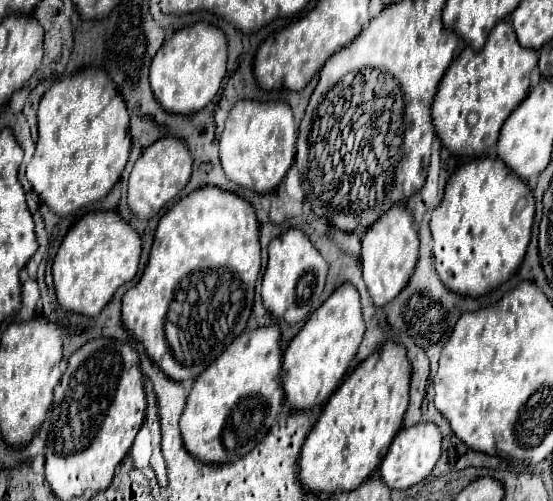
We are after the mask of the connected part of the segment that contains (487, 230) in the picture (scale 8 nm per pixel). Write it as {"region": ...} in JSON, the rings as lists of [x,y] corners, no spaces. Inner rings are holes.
{"region":[[[475,159],[459,167],[447,181],[441,205],[431,213],[433,261],[443,285],[463,297],[481,297],[497,289],[523,263],[531,239],[533,217],[535,217],[535,199],[529,185],[519,177],[511,177],[503,161]]]}

